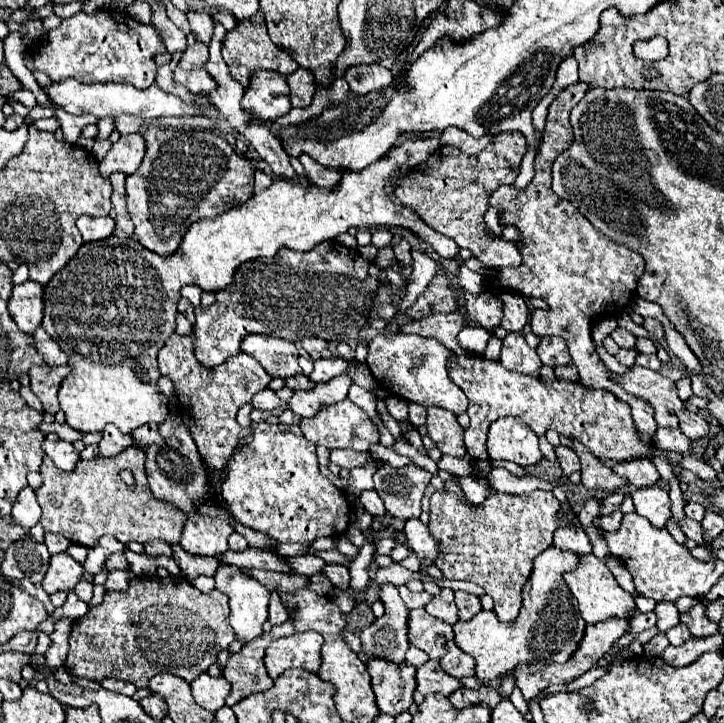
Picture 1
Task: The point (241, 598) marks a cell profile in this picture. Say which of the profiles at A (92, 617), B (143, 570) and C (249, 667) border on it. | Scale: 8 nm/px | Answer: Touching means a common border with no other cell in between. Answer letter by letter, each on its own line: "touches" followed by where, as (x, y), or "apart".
A: touches (229, 611)
B: apart
C: touches (254, 637)

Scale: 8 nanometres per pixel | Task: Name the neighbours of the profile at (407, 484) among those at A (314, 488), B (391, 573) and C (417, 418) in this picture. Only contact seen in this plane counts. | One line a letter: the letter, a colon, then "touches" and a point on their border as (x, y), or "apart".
A: apart
B: apart
C: apart

